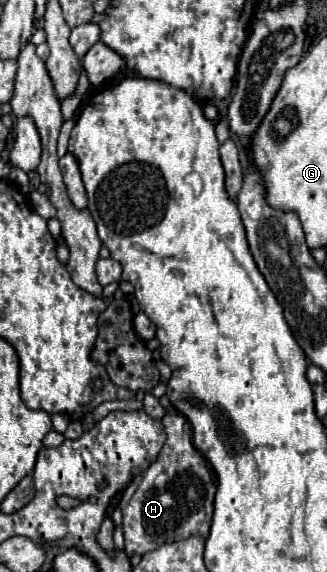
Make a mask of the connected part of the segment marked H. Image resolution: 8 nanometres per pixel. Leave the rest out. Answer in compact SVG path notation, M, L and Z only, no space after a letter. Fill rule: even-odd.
M165 414L161 420L167 432L167 442L157 460L123 492L119 508L123 512L125 550L129 556L147 554L163 544L187 540L191 536L209 536L213 502L215 502L215 476L209 462L193 446L193 430L183 414ZM191 430L191 436L189 436Z

